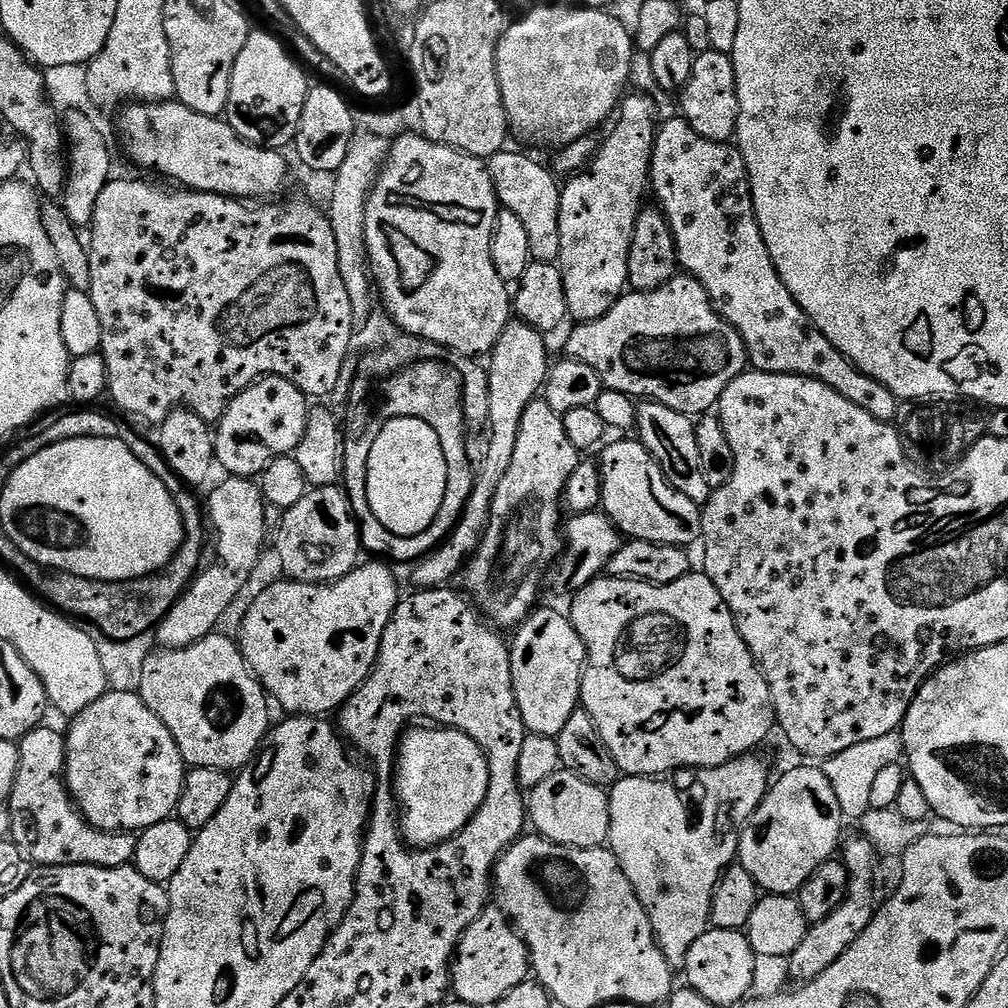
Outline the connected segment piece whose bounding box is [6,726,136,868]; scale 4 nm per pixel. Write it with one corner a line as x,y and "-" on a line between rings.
41,726
30,730
21,738
18,743
20,746
20,753
18,754
18,778
14,778
14,790
9,794
6,807
10,814
10,822
12,823
12,831
10,833
10,839
12,843
18,846
18,850
22,850
22,854
33,865
40,868
57,868
58,866
102,866
103,868
122,868
131,865
136,859
136,836
127,832
103,832
95,828
92,823
81,814
77,809
73,799
68,795
68,784
64,780
64,741
65,737
60,736
54,729
48,728
49,726

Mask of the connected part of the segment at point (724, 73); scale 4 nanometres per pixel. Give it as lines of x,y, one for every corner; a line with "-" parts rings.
701,52
694,62
690,82
679,93
683,119
702,138
710,138
723,144
731,141
738,126
738,86
732,65
732,57
727,52

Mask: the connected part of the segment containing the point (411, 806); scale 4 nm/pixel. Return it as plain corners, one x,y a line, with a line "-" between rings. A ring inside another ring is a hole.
420,726
409,727
400,737
400,746
394,765
394,771
396,771
394,791
398,801
400,835
404,837
405,845
412,850
432,848
436,844
441,844
457,836
482,806
490,786
488,759
482,754
482,750
478,746
478,742
474,742
474,738
462,734
457,728
416,727

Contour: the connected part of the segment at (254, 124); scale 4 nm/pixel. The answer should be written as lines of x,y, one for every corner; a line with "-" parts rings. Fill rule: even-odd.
249,31
246,46
242,46
230,78
227,122
243,140
284,150
295,141
309,87
310,81
304,77
303,70
270,33

